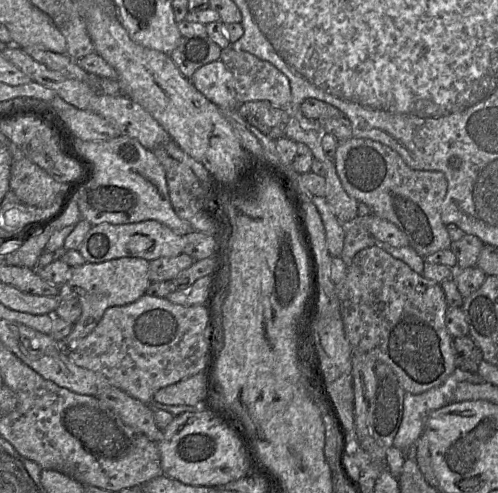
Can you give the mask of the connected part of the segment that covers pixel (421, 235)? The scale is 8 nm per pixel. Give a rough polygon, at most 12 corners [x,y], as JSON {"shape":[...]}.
{"shape":[[340,140],[346,193],[395,224],[423,258],[450,249],[442,172],[391,147]]}

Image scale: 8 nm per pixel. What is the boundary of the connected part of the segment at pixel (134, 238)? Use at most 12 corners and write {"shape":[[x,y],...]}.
{"shape":[[156,220],[92,225],[78,251],[87,262],[152,261],[184,252]]}

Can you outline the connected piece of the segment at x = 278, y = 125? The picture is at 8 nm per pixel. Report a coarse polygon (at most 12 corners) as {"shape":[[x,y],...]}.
{"shape":[[269,101],[239,105],[239,114],[272,139],[285,137],[291,115]]}

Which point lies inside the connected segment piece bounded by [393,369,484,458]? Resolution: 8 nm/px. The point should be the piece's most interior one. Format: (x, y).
(416, 407)

